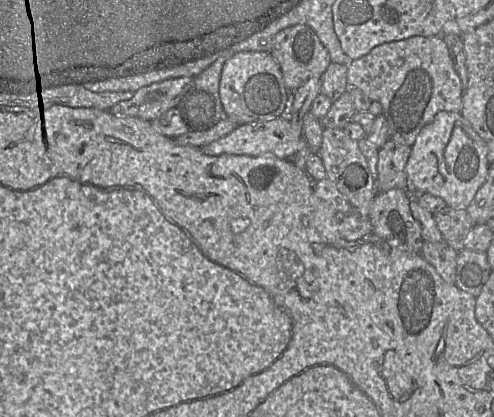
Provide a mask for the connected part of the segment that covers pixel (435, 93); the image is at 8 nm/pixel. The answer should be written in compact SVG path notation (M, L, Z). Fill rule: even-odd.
M441 35L412 36L375 46L365 56L348 62L347 77L349 89L358 88L371 101L381 104L382 114L388 124L388 138L400 145L412 147L419 132L434 120L438 112L461 113L462 110L463 86Z

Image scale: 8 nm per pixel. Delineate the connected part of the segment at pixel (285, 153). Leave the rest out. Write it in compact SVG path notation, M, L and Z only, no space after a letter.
M287 115L268 120L258 121L237 126L231 133L202 148L209 156L223 154L260 156L271 153L280 159L290 160L301 148L303 132L295 130Z

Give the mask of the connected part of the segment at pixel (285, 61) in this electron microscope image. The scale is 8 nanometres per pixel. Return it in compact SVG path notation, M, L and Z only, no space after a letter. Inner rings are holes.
M305 24L293 25L279 31L273 39L270 53L281 68L284 84L290 94L295 92L308 79L321 78L331 63L326 47L320 41L316 32Z

